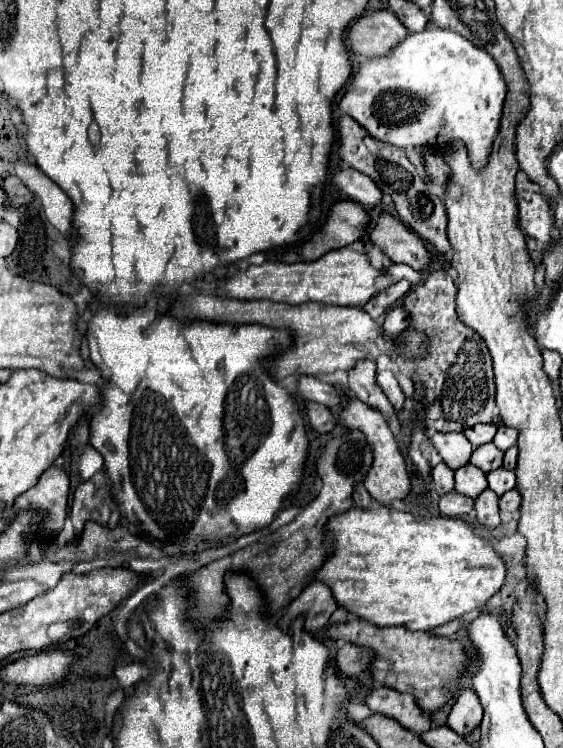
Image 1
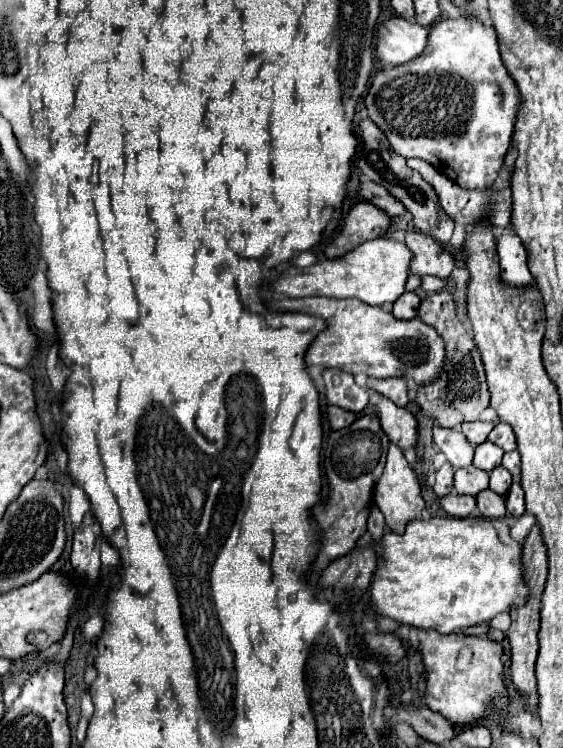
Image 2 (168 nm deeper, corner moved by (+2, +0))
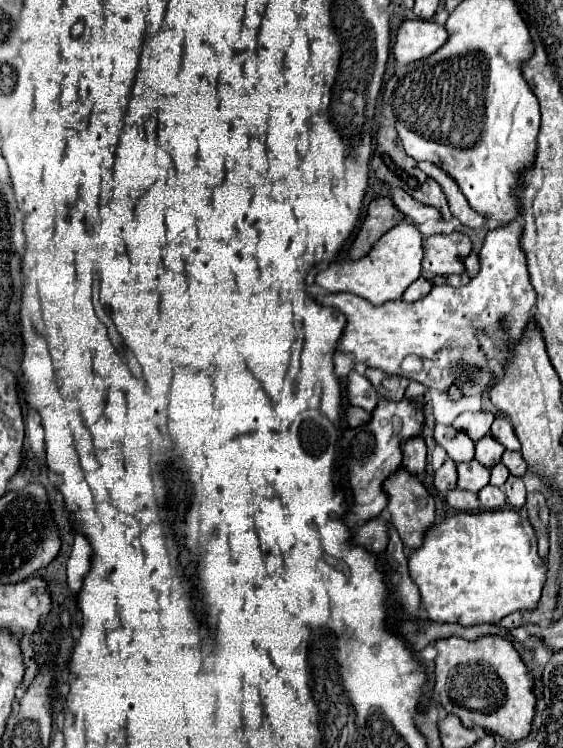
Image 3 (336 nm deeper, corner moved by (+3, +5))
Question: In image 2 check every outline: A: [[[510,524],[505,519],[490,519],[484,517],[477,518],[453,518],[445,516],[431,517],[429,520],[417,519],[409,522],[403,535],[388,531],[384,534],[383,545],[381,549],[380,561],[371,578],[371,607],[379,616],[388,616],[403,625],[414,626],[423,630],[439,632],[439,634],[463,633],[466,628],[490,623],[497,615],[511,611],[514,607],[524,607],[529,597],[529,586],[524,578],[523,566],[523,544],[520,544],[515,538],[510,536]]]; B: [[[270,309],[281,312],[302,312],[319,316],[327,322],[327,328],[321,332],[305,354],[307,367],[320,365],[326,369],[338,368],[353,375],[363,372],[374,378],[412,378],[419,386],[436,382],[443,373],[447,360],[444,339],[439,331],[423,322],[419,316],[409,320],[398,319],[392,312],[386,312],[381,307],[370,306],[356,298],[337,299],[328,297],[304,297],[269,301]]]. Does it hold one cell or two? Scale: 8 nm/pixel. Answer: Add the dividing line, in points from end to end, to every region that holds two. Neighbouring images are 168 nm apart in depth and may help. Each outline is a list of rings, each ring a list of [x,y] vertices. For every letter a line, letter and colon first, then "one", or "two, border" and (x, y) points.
A: one
B: one

